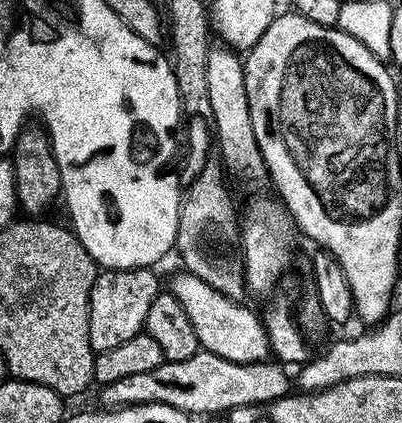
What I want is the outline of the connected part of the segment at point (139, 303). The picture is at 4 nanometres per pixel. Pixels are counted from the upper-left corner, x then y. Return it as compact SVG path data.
M152 268L105 269L98 272L97 282L89 296L89 342L94 354L102 353L119 343L127 343L145 328L147 311L158 295L157 277Z

